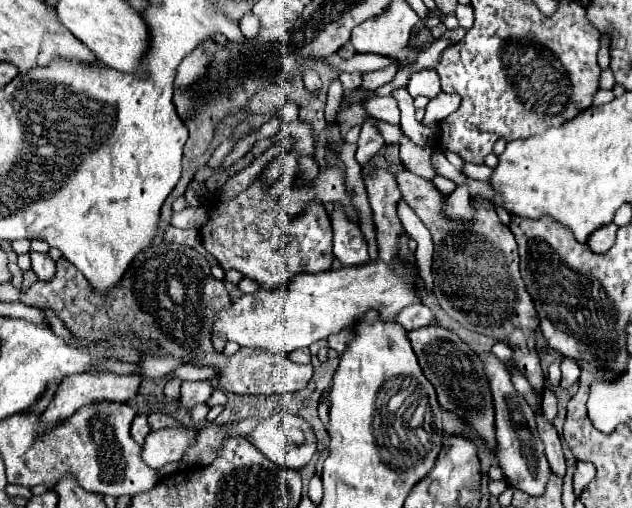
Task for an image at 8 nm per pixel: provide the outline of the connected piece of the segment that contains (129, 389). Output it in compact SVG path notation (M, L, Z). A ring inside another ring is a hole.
M101 372L99 376L95 374L83 373L79 376L71 376L71 380L63 380L63 388L55 392L53 400L49 402L47 410L43 412L43 422L47 426L55 424L59 418L65 420L69 418L77 408L89 402L99 402L99 400L115 400L115 402L127 402L135 398L141 390L141 376L137 374L115 374L115 372Z

